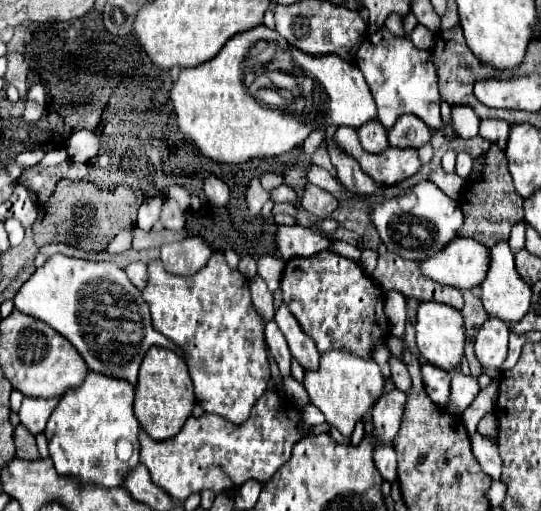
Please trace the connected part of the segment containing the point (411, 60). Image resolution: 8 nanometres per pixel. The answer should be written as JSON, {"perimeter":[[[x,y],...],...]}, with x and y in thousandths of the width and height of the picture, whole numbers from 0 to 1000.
{"perimeter":[[[704,53],[693,68],[682,68],[678,80],[660,100],[660,131],[671,139],[675,159],[697,202],[697,233],[723,252],[723,245],[745,225],[763,221],[782,233],[797,252],[815,249],[811,225],[811,178],[808,178],[808,135],[800,127],[797,104],[771,96],[756,72],[730,72],[719,57]]]}

